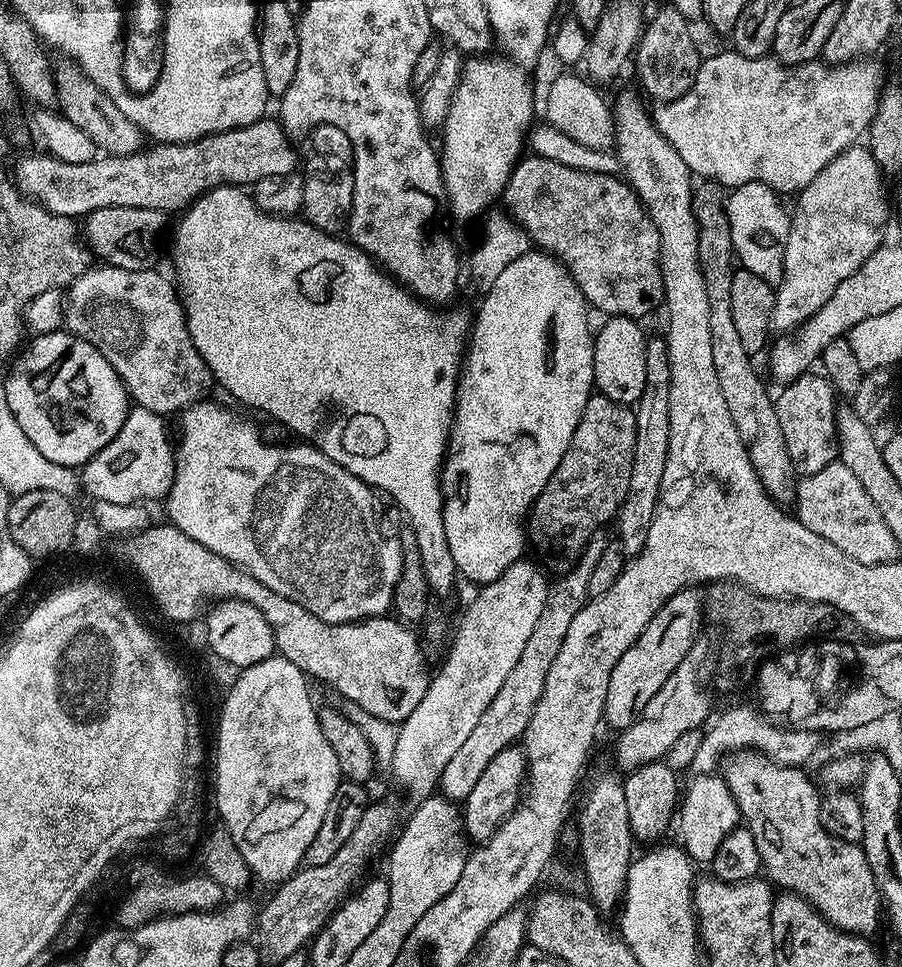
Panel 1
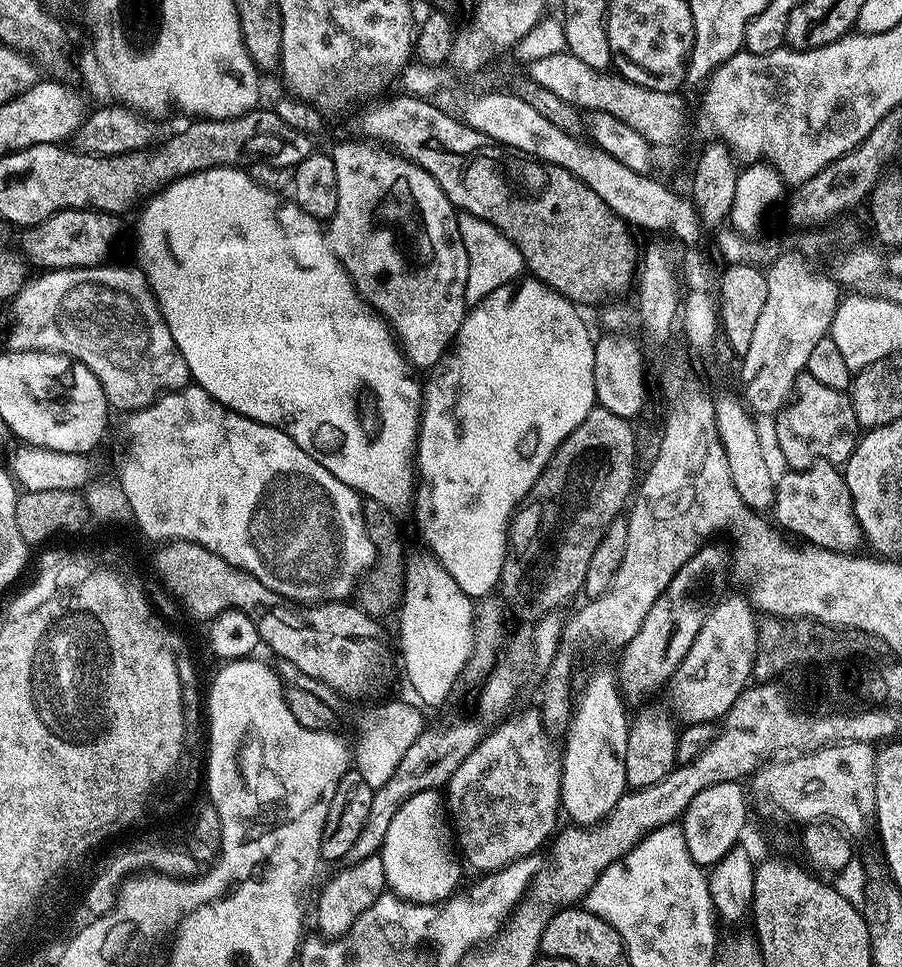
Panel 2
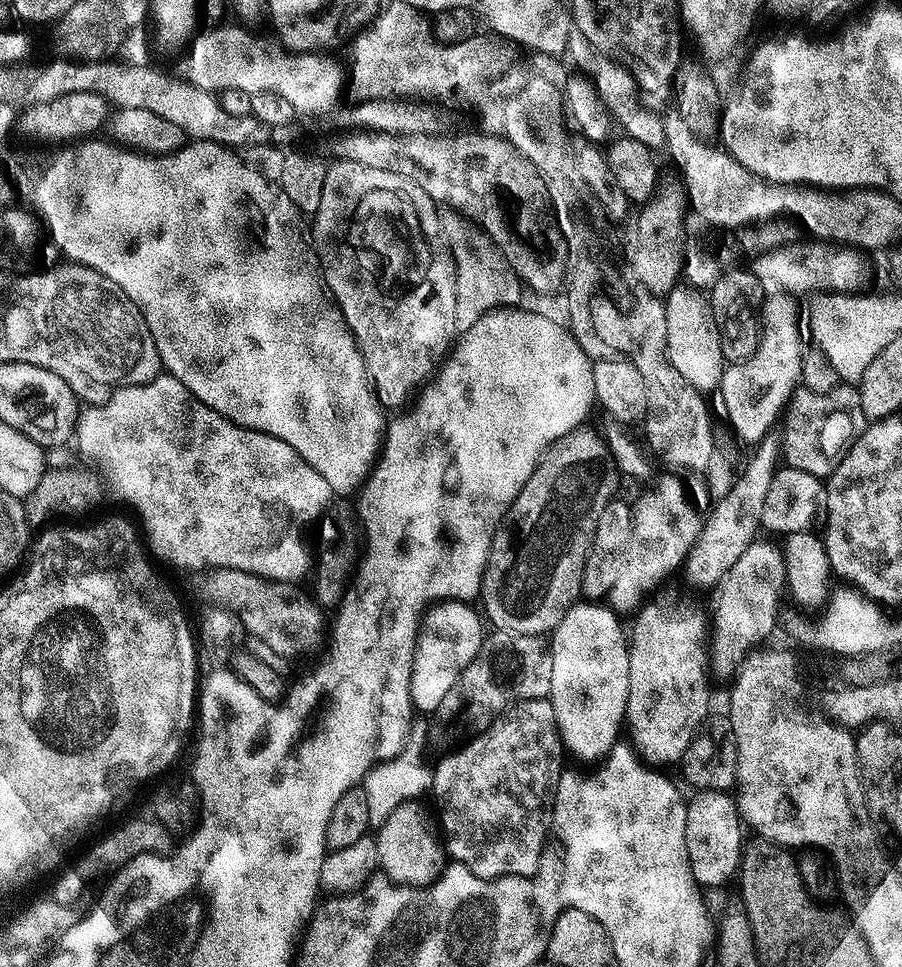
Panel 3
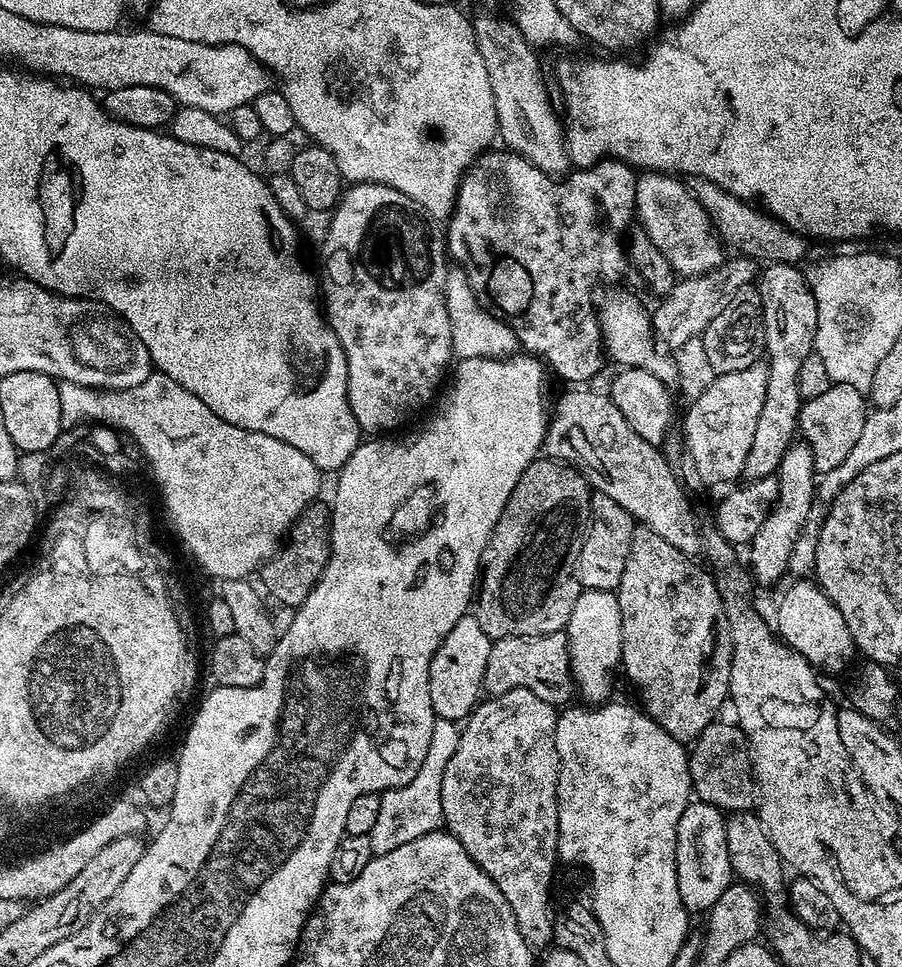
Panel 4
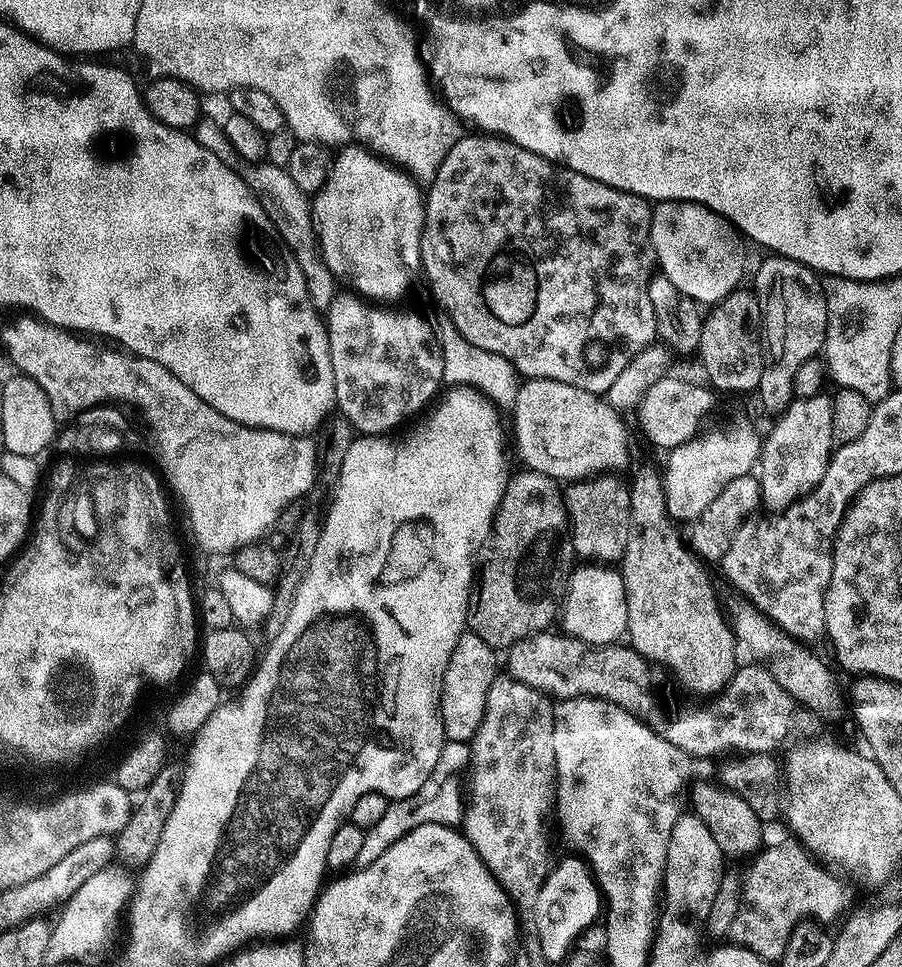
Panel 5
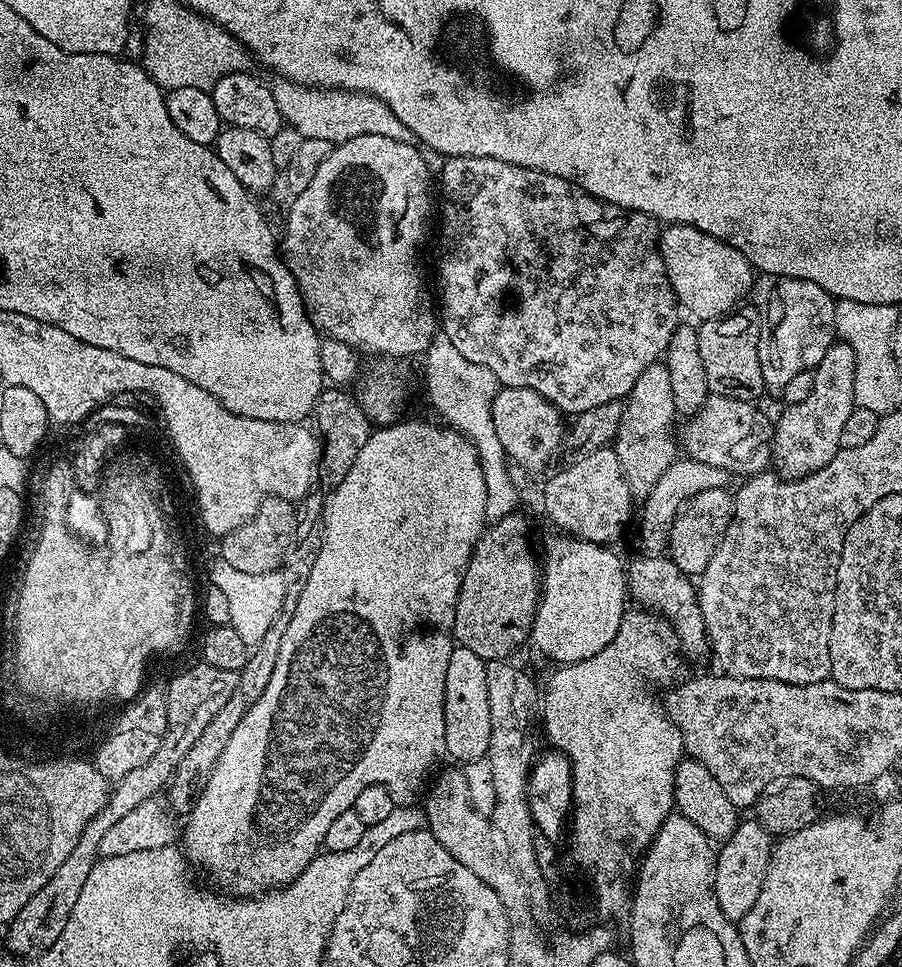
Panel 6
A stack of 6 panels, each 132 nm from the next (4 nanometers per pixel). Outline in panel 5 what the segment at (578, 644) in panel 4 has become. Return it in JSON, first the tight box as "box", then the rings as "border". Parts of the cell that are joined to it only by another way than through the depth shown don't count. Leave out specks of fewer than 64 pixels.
{"box":[562,562,628,646],"border":[[[595,562],[583,565],[584,572],[573,571],[568,579],[568,590],[562,605],[563,631],[593,646],[615,644],[627,633],[628,611],[624,578],[612,566],[601,566]]]}

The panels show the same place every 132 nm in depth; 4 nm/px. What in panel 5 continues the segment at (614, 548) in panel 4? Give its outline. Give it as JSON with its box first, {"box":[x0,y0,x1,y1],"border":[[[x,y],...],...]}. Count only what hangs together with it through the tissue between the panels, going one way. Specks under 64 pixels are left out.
{"box":[563,474,630,566],"border":[[[601,474],[569,483],[563,489],[572,545],[581,561],[612,566],[624,559],[630,526],[630,494],[628,484],[620,479],[616,474]]]}

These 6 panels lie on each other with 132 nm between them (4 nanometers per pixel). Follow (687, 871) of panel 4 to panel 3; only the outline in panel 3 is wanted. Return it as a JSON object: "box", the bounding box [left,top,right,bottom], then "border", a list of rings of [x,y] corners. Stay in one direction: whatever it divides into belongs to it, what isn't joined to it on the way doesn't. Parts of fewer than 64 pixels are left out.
{"box":[686,792,742,889],"border":[[[696,792],[695,795],[687,801],[686,810],[686,854],[692,877],[695,883],[701,889],[720,888],[728,879],[737,875],[740,867],[740,857],[742,855],[742,844],[740,848],[740,828],[742,821],[740,811],[736,808],[736,801],[727,793],[716,792]]]}

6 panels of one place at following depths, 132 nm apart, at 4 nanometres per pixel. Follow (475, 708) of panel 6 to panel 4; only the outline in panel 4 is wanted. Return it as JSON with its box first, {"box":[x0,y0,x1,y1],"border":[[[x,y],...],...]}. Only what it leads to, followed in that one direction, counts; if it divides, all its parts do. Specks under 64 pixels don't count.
{"box":[428,614,492,722],"border":[[[472,614],[464,615],[450,630],[450,634],[446,634],[432,655],[428,671],[430,706],[439,719],[460,722],[475,709],[478,703],[476,695],[482,692],[486,658],[490,658],[492,642]]]}

